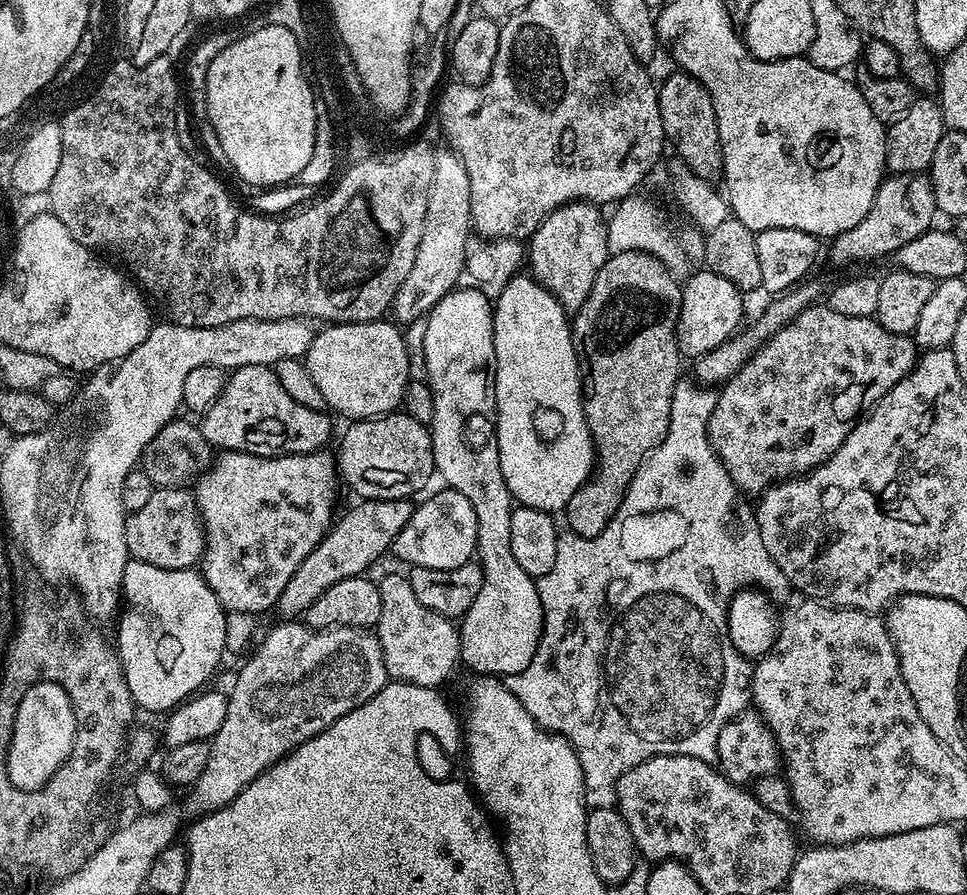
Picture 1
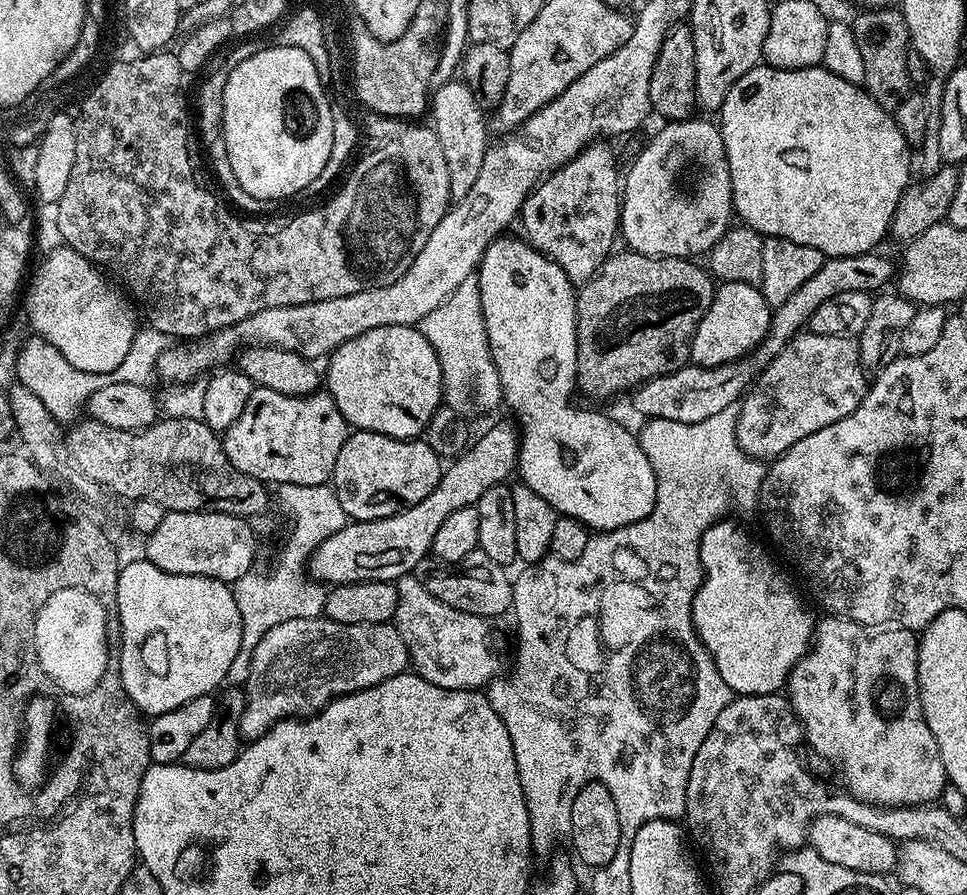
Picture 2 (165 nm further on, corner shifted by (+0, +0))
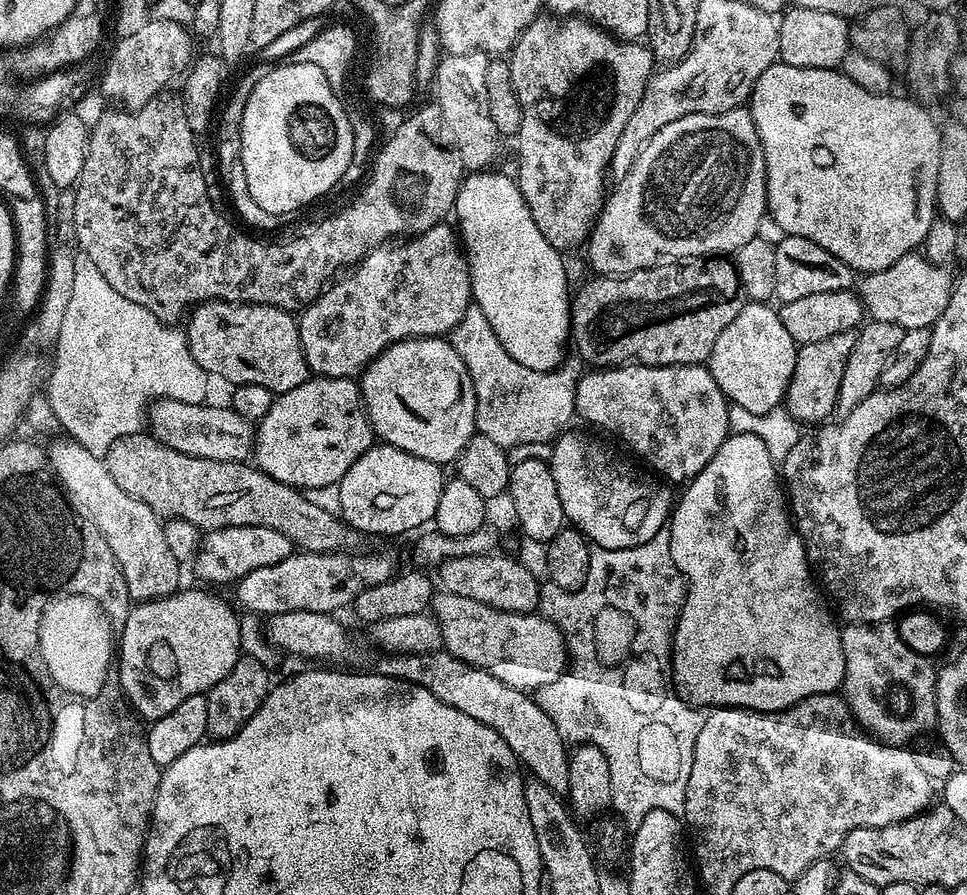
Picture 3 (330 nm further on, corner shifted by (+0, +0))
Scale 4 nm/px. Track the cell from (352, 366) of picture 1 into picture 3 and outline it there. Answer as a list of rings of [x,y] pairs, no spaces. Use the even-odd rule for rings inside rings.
[[[415,336],[412,340],[403,340],[397,344],[392,344],[386,350],[382,350],[370,361],[364,371],[358,377],[360,388],[360,399],[364,406],[364,413],[368,416],[368,422],[372,425],[372,431],[385,444],[392,444],[396,448],[406,450],[418,458],[426,458],[430,462],[441,466],[448,466],[455,461],[457,454],[464,448],[466,442],[472,436],[477,435],[476,431],[476,395],[471,386],[466,386],[466,373],[462,358],[458,358],[458,350],[454,350],[451,339],[438,336]]]

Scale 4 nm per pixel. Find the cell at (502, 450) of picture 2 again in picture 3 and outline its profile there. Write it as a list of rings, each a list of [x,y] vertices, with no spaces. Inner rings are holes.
[[[294,552],[282,562],[251,571],[237,581],[234,586],[237,605],[247,613],[266,618],[294,610],[331,615],[342,608],[347,609],[362,590],[380,585],[393,575],[394,569],[388,557],[366,553]]]

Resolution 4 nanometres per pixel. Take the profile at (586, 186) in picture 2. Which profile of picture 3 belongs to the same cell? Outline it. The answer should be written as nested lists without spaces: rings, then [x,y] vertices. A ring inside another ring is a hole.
[[[537,18],[532,21],[532,24],[517,38],[508,60],[510,78],[514,82],[514,94],[518,98],[518,106],[520,107],[520,130],[518,133],[520,169],[514,172],[514,176],[519,183],[522,198],[530,210],[530,218],[534,218],[534,226],[538,226],[538,230],[542,230],[542,238],[546,238],[546,242],[550,242],[550,246],[567,250],[567,248],[576,248],[579,244],[581,247],[592,234],[596,217],[599,216],[601,208],[604,207],[606,199],[604,176],[606,180],[608,163],[612,161],[614,146],[618,146],[618,137],[622,135],[622,130],[626,130],[626,122],[630,122],[630,114],[634,114],[634,110],[644,93],[644,88],[648,85],[648,78],[654,71],[654,59],[652,53],[643,43],[618,40],[611,32],[597,28],[596,25],[588,23],[587,20],[579,18],[548,19],[552,20]]]

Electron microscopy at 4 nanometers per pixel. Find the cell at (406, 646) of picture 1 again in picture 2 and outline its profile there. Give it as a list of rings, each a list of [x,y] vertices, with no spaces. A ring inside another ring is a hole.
[[[415,574],[404,575],[395,581],[398,604],[394,626],[406,642],[411,667],[416,675],[450,690],[459,688],[483,689],[501,675],[500,656],[492,652],[488,641],[489,621],[483,616],[466,614],[438,602]]]

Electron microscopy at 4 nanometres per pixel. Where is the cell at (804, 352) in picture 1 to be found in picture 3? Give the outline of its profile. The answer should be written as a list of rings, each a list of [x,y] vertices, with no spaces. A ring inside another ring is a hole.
[[[843,332],[842,334],[834,334],[831,338],[822,338],[822,342],[810,342],[809,344],[802,344],[802,345],[799,345],[799,347],[797,347],[796,361],[794,362],[794,372],[792,374],[792,377],[790,378],[790,382],[788,383],[788,393],[784,396],[784,403],[783,403],[783,407],[789,413],[789,415],[792,416],[793,420],[799,422],[801,425],[804,425],[804,426],[807,426],[807,424],[816,424],[816,423],[817,423],[816,425],[819,425],[821,422],[824,422],[824,421],[819,422],[819,420],[826,419],[828,415],[831,417],[833,415],[833,413],[835,413],[836,402],[838,400],[838,386],[842,386],[842,370],[846,370],[846,358],[850,358],[850,350],[854,350],[854,342],[855,341],[856,341],[856,332]]]

